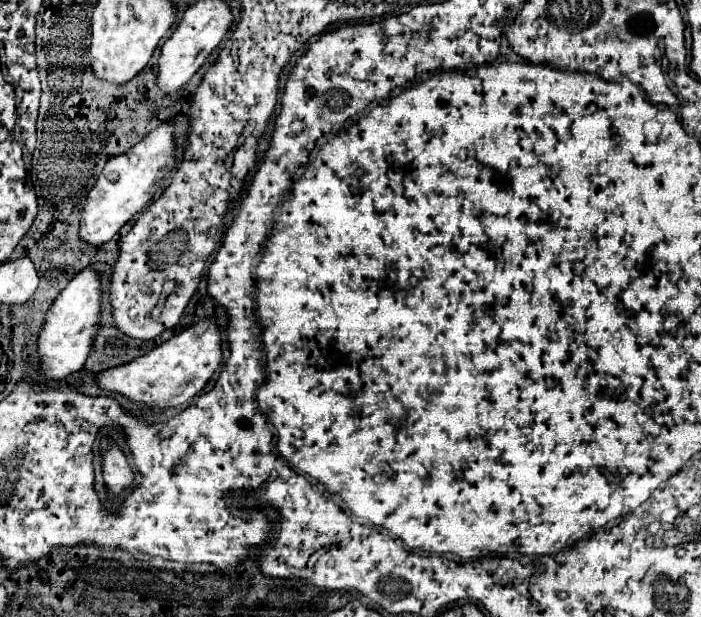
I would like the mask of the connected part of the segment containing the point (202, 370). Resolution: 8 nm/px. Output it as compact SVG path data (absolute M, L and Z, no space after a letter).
M202 317L194 325L186 327L172 339L154 347L146 355L98 373L96 383L104 391L116 391L130 397L136 403L146 403L150 407L176 407L188 403L196 393L200 393L210 377L222 365L222 329L214 317Z

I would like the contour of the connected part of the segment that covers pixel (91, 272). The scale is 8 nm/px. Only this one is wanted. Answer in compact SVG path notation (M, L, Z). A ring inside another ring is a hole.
M90 265L74 275L74 279L56 297L54 305L46 313L44 327L38 337L40 365L46 377L64 379L66 375L84 367L100 329L100 313L102 313L102 277Z

